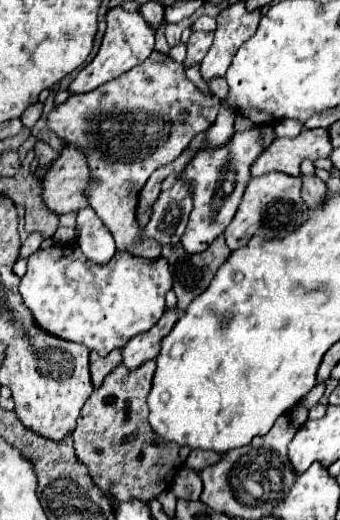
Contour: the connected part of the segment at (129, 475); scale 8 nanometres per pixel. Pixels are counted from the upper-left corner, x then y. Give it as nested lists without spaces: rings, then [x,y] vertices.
[[[154,360],[132,372],[118,366],[86,400],[72,434],[76,458],[88,468],[92,482],[118,500],[142,500],[144,504],[150,504],[170,488],[182,466],[178,446],[162,440],[148,424],[146,398],[152,388],[154,370]]]

